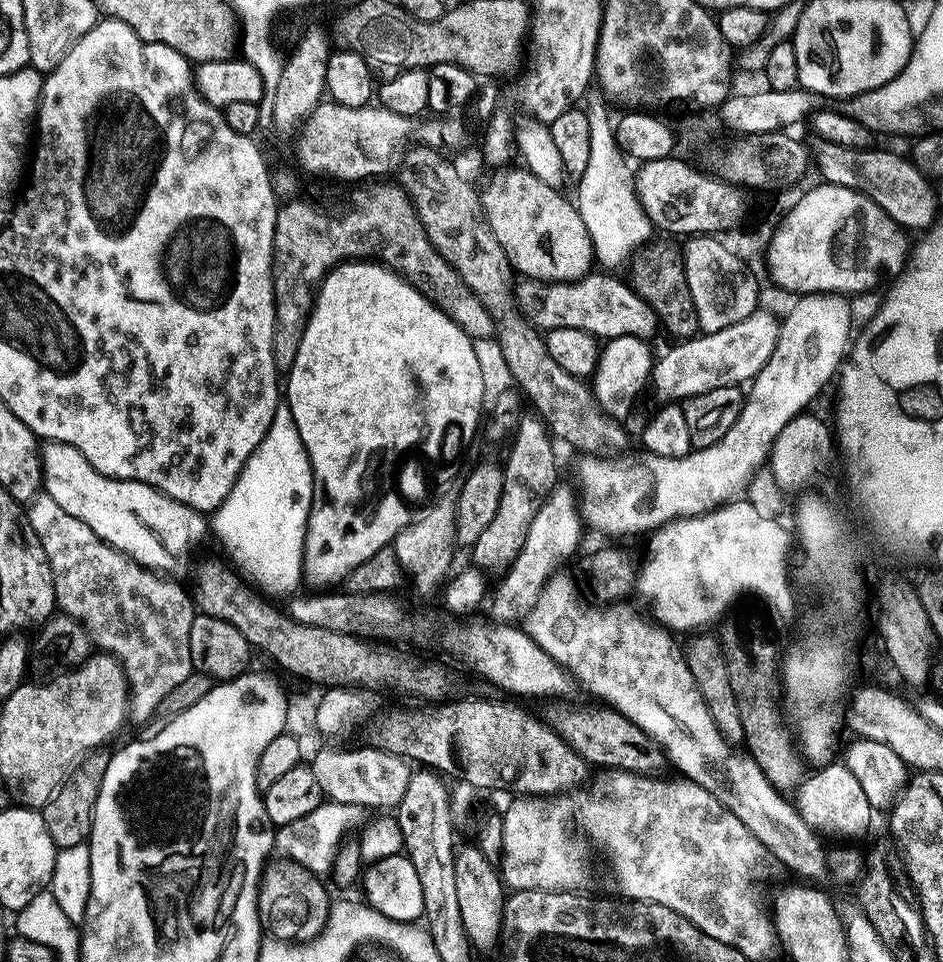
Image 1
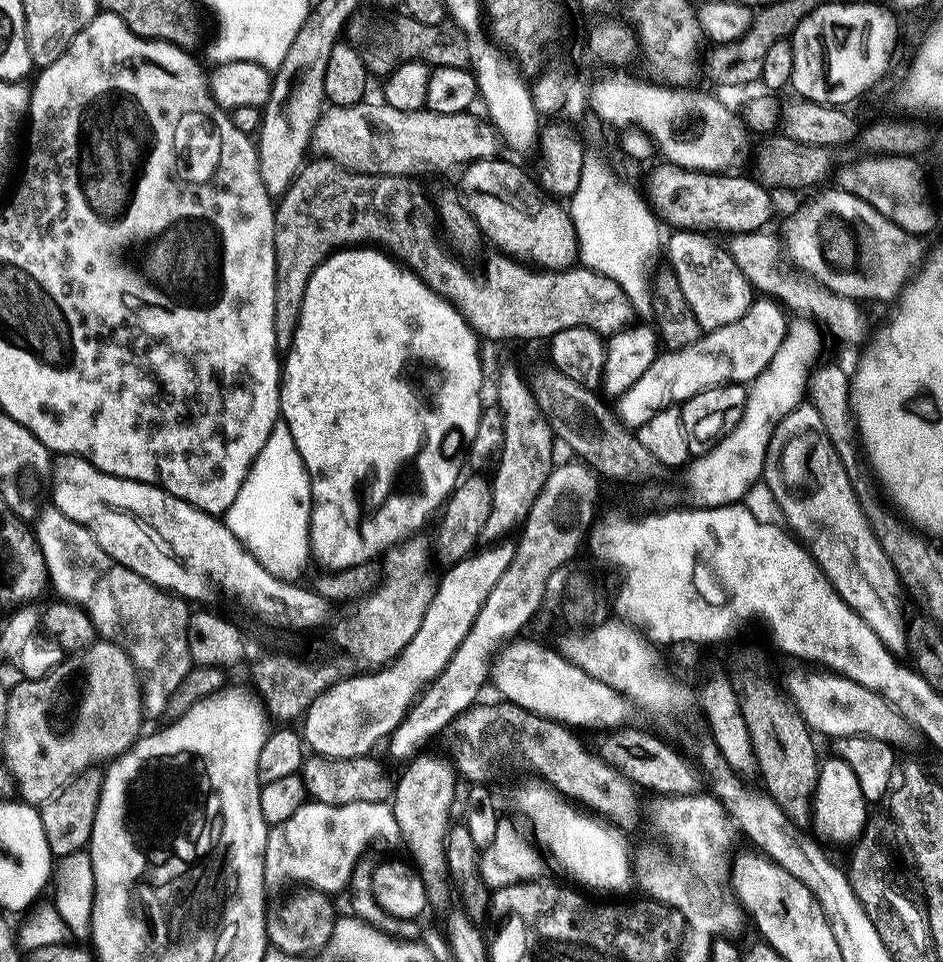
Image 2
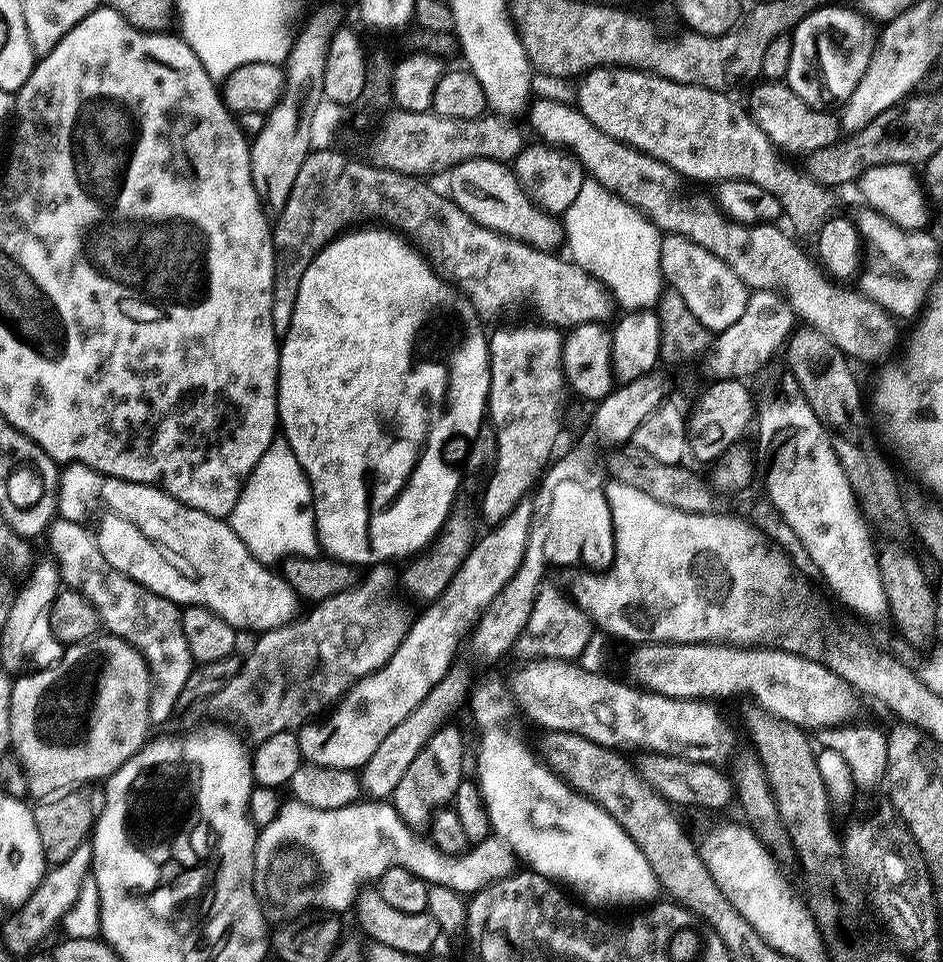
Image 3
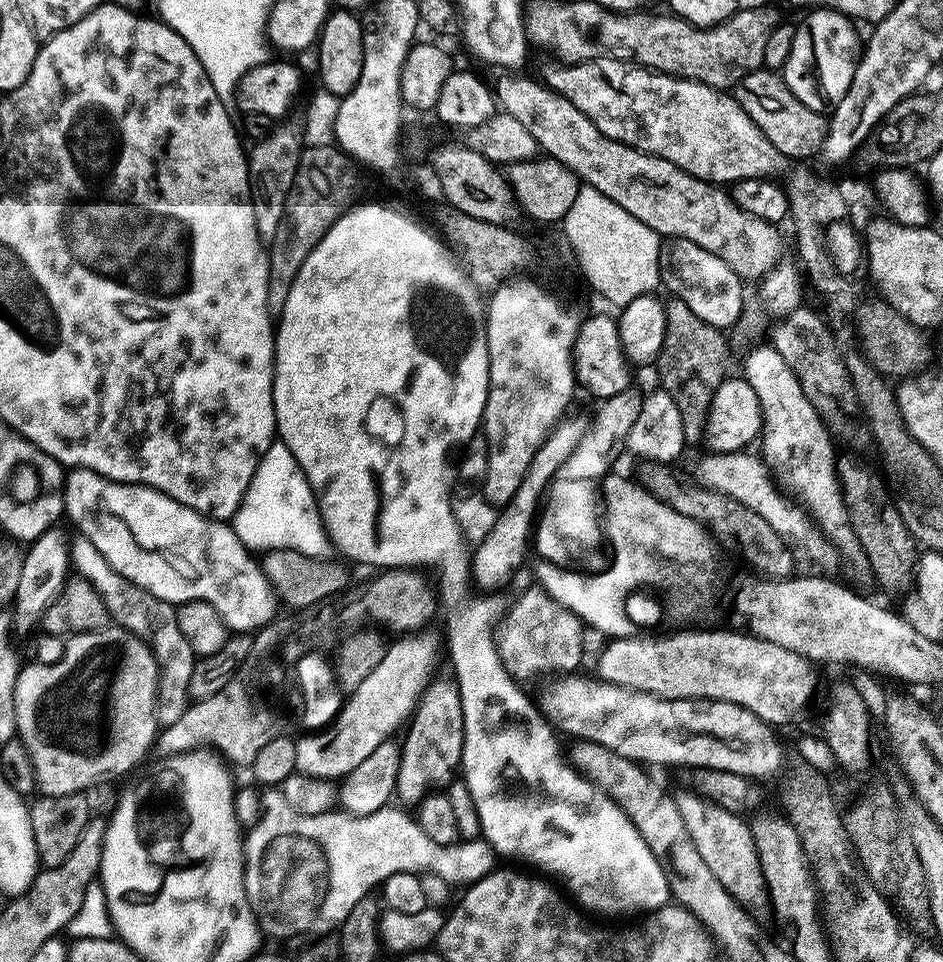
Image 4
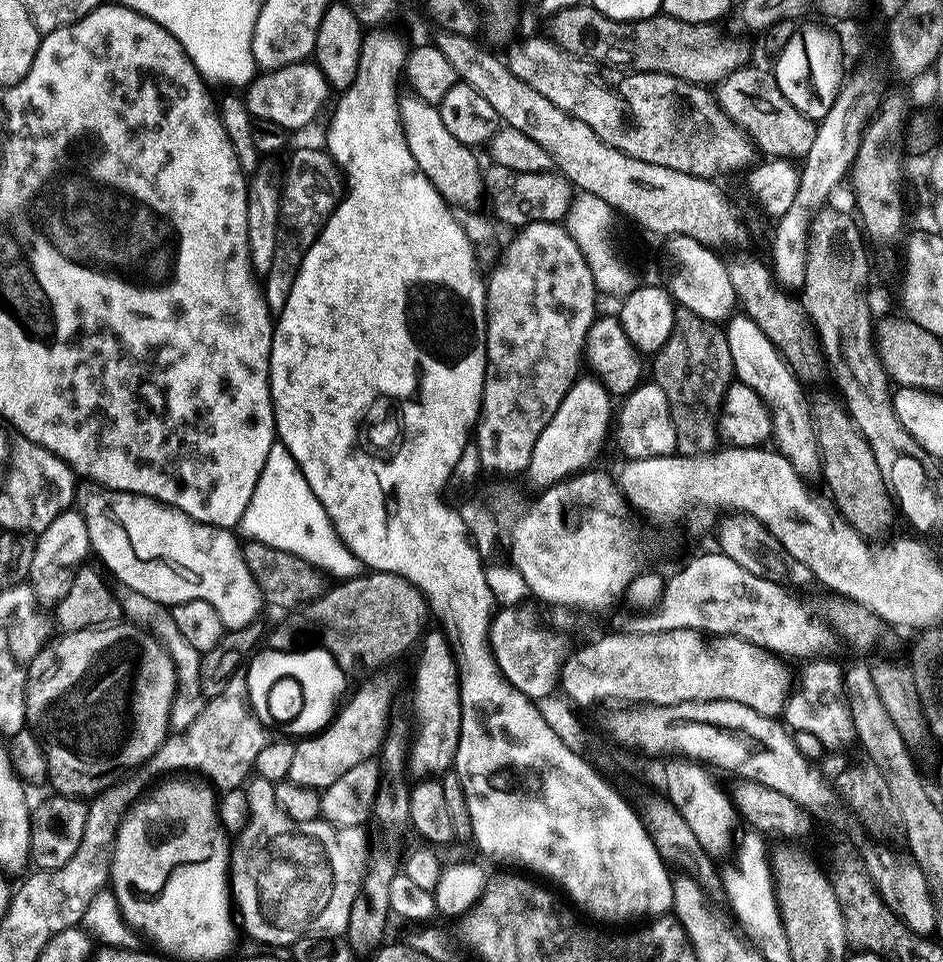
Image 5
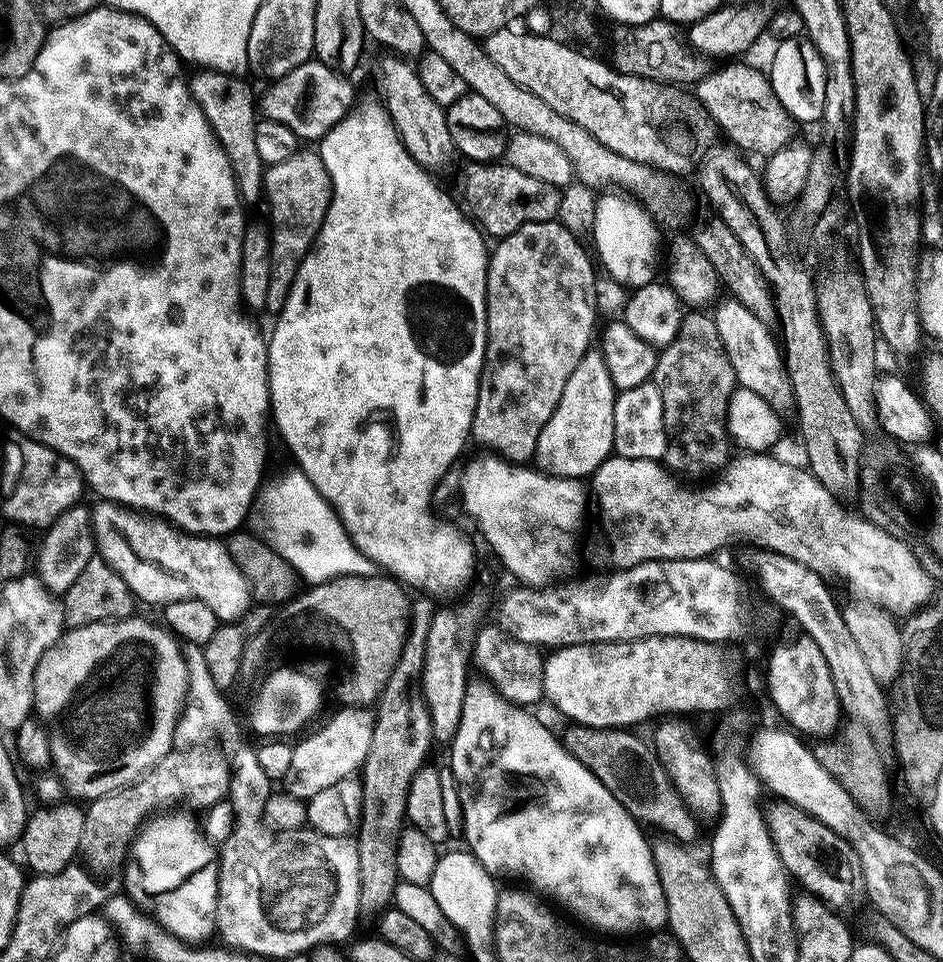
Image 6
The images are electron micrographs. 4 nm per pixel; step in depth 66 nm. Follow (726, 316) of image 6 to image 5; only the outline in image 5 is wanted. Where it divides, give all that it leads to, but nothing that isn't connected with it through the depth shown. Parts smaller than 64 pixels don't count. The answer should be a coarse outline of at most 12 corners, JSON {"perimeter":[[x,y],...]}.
{"perimeter":[[749,316],[727,321],[732,371],[772,413],[775,447],[821,471],[809,403]]}

